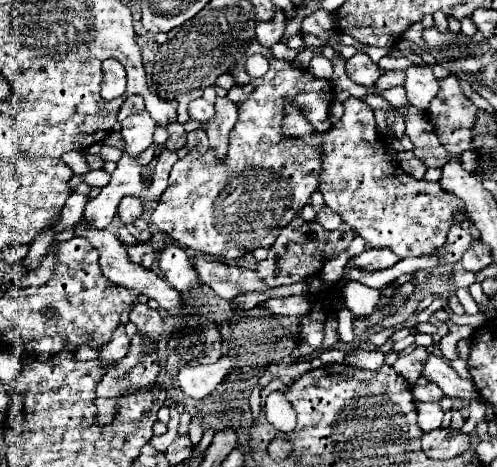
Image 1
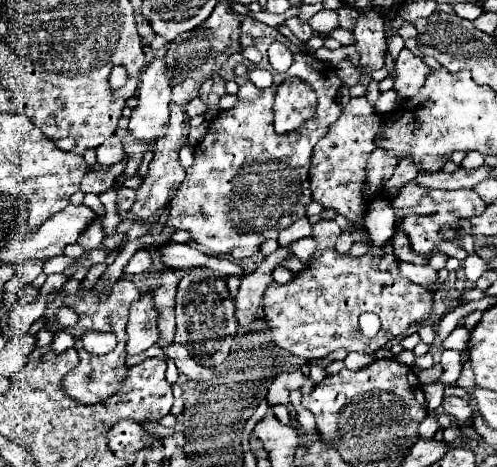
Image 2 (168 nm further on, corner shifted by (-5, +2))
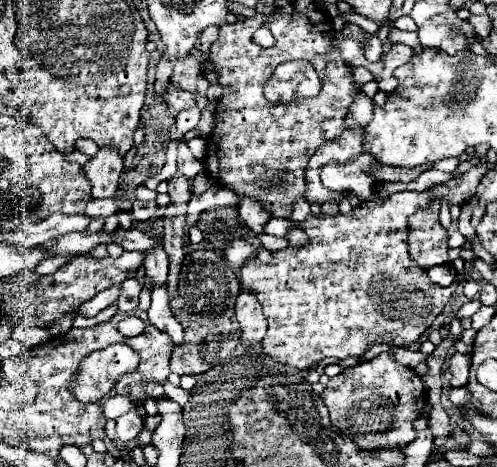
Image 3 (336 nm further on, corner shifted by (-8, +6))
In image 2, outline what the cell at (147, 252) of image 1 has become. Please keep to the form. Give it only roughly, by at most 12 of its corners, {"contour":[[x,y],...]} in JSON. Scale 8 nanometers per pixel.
{"contour":[[141,249],[125,265],[125,275],[143,273],[153,263],[153,251]]}

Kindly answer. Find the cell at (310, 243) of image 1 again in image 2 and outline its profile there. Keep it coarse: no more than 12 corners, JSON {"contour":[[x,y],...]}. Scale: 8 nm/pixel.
{"contour":[[279,247],[241,279],[235,317],[241,327],[257,319],[271,271],[291,253]]}

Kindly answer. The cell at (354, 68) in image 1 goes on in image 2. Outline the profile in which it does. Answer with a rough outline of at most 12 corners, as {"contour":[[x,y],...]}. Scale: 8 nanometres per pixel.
{"contour":[[359,11],[353,29],[361,67],[385,63],[383,17]]}

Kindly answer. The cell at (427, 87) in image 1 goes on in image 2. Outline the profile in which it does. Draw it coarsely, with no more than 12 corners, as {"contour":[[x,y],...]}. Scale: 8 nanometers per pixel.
{"contour":[[403,49],[395,59],[393,91],[403,97],[423,87],[431,69]]}

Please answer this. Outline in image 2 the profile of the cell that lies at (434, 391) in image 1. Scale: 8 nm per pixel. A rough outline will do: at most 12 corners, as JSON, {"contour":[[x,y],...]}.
{"contour":[[445,397],[443,409],[463,425],[473,425],[467,399]]}

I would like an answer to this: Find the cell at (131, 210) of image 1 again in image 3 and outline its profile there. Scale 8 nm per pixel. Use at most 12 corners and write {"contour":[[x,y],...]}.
{"contour":[[160,207],[132,209],[132,219],[158,217]]}

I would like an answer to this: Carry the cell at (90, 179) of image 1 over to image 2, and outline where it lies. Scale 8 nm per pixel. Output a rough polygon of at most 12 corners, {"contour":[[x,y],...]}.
{"contour":[[127,187],[116,190],[117,207],[129,210],[136,192]]}

